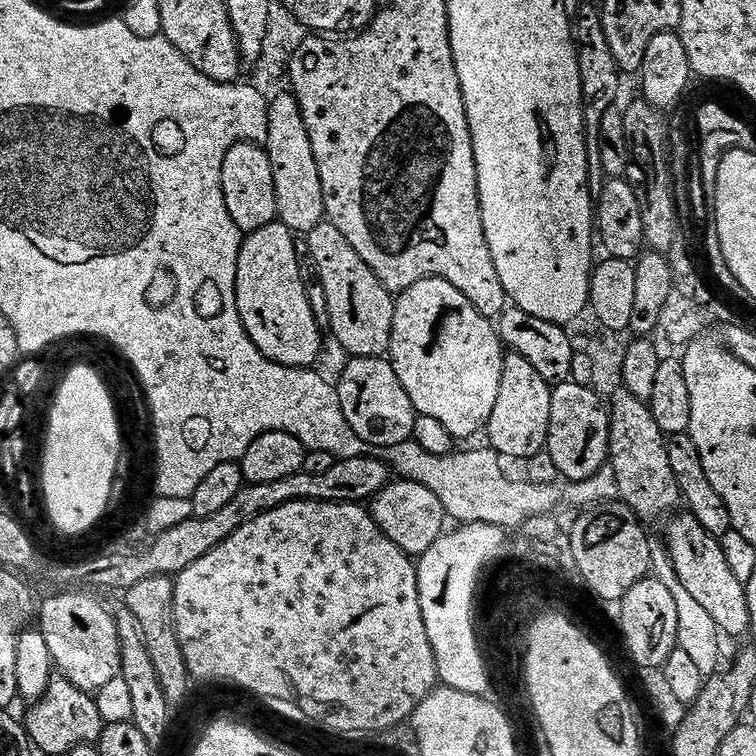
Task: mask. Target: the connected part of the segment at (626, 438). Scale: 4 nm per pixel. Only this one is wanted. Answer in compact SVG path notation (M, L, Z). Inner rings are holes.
M621 388L608 400L610 438L608 439L609 463L615 472L615 482L619 499L640 518L641 521L656 520L675 513L681 505L679 484L672 472L668 456L666 434L654 421L651 407L643 400L634 398L629 391Z

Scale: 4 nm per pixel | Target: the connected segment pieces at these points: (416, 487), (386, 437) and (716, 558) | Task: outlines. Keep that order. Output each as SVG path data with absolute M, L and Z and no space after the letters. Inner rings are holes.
M393 479L377 496L372 497L370 511L374 522L382 530L382 534L386 534L386 538L390 538L390 542L394 542L394 546L398 546L406 555L413 558L419 558L426 550L430 550L430 546L434 546L437 538L444 535L446 531L446 525L444 525L446 513L442 502L438 502L438 494L434 494L434 490L413 480Z
M357 356L347 361L340 384L335 385L336 393L346 414L346 422L362 438L365 445L376 447L376 450L393 448L402 442L413 439L415 422L418 413L410 402L410 394L402 386L394 370L391 359L378 356Z
M691 514L680 515L673 515L667 521L666 545L674 570L681 578L683 586L690 590L690 595L714 618L719 630L744 638L748 627L754 624L745 581L736 576L734 570L730 570L723 543L708 533Z

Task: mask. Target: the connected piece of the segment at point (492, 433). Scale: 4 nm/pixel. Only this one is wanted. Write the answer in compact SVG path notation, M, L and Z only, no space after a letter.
M509 351L504 357L502 386L498 386L498 402L494 402L494 414L490 414L486 429L487 443L501 457L525 462L545 451L550 430L550 398L552 388L526 358Z

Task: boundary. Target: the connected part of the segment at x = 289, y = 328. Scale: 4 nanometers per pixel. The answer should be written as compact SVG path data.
M273 222L266 226L262 226L262 230L254 230L243 237L240 245L240 253L238 254L236 301L238 302L238 314L246 326L246 334L250 334L254 346L258 346L258 350L262 350L262 354L267 360L273 360L279 364L284 364L287 368L312 368L313 365L315 365L315 360L320 356L320 347L323 346L324 340L320 337L320 324L316 321L316 312L312 309L312 300L308 297L308 288L304 285L304 276L300 273L300 256L296 253L296 240L297 237L293 232L291 232L286 225L279 222Z

